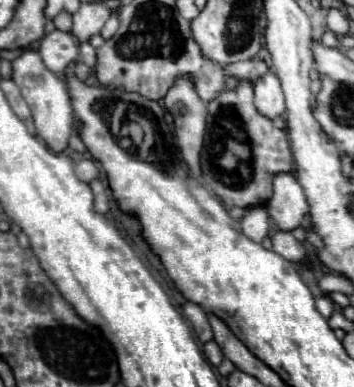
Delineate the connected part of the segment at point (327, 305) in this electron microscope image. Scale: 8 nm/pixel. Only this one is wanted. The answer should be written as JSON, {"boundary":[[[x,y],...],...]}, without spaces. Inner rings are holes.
{"boundary":[[[328,296],[317,297],[315,304],[317,304],[317,310],[319,310],[319,314],[326,319],[328,319],[334,313],[335,305]]]}

